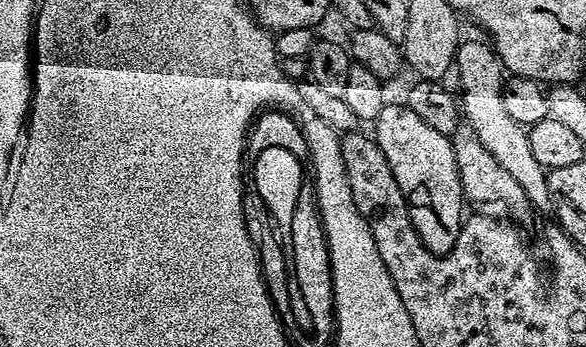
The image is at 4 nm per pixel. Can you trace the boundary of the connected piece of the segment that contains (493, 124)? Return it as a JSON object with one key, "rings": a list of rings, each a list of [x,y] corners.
{"rings":[[[467,41],[460,42],[455,52],[455,74],[459,77],[461,91],[461,105],[464,118],[468,119],[468,126],[476,137],[485,145],[503,169],[512,174],[513,179],[525,189],[528,202],[532,208],[541,213],[552,212],[551,194],[548,189],[546,168],[540,165],[533,155],[532,146],[529,145],[528,130],[513,121],[504,105],[503,84],[505,82],[505,69],[496,55],[494,48],[488,42]]]}

